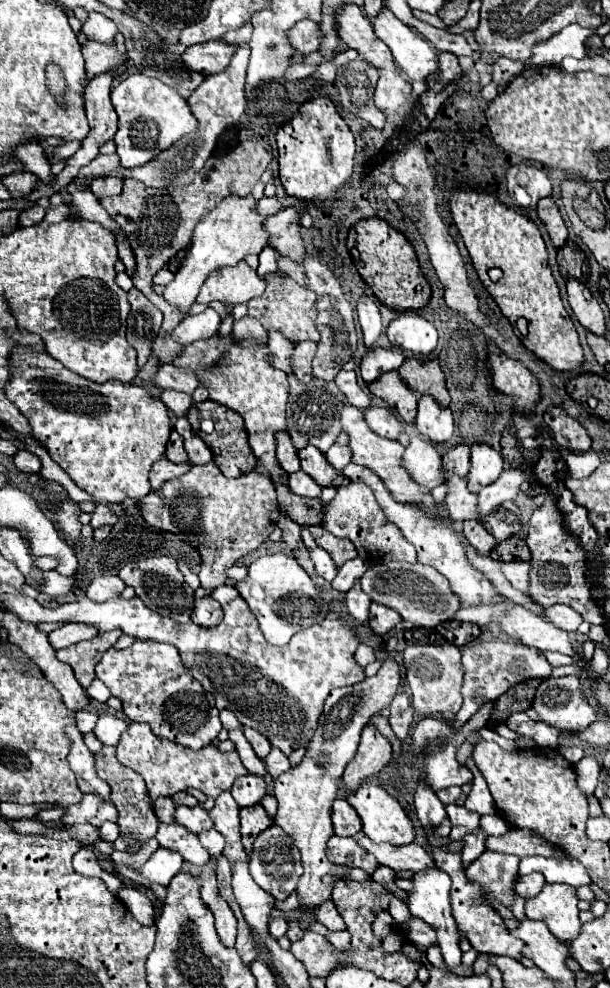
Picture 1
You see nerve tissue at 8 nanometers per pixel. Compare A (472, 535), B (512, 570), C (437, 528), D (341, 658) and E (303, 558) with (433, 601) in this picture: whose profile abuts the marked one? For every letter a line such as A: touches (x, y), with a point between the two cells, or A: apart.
A: apart
B: apart
C: touches (445, 578)
D: apart
E: apart

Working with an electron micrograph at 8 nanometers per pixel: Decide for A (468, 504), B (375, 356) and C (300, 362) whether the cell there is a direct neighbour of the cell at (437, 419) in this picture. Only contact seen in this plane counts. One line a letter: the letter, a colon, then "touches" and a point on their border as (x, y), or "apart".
A: apart
B: apart
C: apart

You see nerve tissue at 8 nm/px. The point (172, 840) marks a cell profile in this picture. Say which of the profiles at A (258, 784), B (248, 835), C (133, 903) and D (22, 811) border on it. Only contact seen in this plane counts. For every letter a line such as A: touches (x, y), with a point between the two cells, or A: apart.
A: apart
B: apart
C: apart
D: apart

